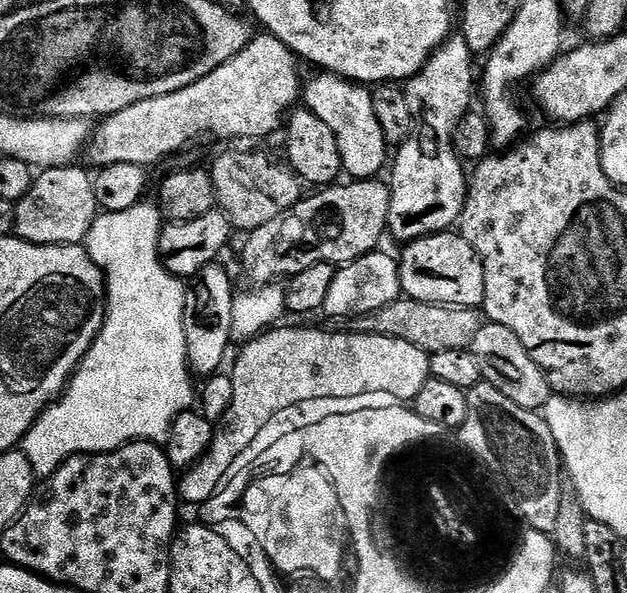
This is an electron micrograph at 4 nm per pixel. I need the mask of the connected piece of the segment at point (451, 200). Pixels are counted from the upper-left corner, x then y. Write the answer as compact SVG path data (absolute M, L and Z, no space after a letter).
M460 35L450 36L449 40L441 46L440 49L434 53L433 58L416 73L414 77L409 78L404 82L403 92L407 103L411 107L411 115L413 116L413 130L406 141L396 150L397 158L392 158L391 169L393 165L393 181L391 180L391 188L389 190L389 228L387 230L388 236L394 237L395 240L401 241L400 243L408 243L411 241L418 241L424 237L430 237L436 233L444 233L452 230L454 226L461 220L461 209L465 206L465 195L467 192L467 169L463 164L462 158L457 156L457 152L453 149L453 127L460 123L465 118L466 113L470 112L471 105L469 105L469 92L474 92L475 89L475 73L473 77L473 61L475 61L475 54L473 54L467 47L467 43L461 38Z

